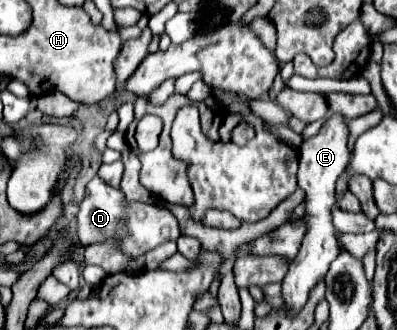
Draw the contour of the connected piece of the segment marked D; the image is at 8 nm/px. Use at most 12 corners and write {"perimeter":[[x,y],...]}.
{"perimeter":[[95,176],[77,214],[83,246],[141,256],[181,236],[155,204],[127,202]]}

